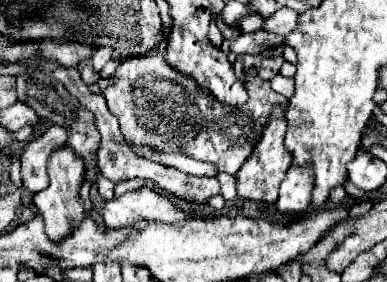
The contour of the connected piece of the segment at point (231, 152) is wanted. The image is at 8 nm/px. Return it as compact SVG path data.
M156 47L152 53L146 55L134 55L124 59L118 69L112 75L116 79L114 87L104 89L104 97L108 103L108 109L112 115L118 117L120 131L124 135L124 141L128 147L148 147L152 151L168 151L168 153L182 153L198 161L208 161L218 167L218 171L226 173L236 173L242 163L250 157L250 153L256 147L256 141L260 139L260 131L268 123L270 111L274 107L288 109L288 99L280 93L276 93L270 87L270 81L262 79L260 75L246 75L244 77L244 87L248 91L248 101L240 107L232 107L226 103L220 103L208 89L196 83L194 77L188 77L186 73L180 73L166 61L166 49Z

